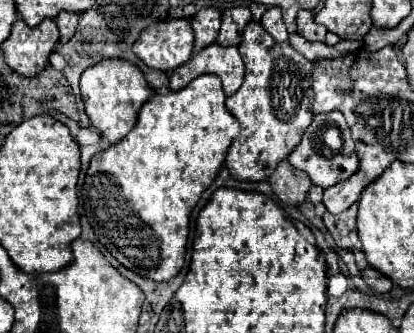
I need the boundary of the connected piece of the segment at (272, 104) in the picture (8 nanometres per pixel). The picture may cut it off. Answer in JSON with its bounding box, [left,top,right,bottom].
[225,21,313,181]

